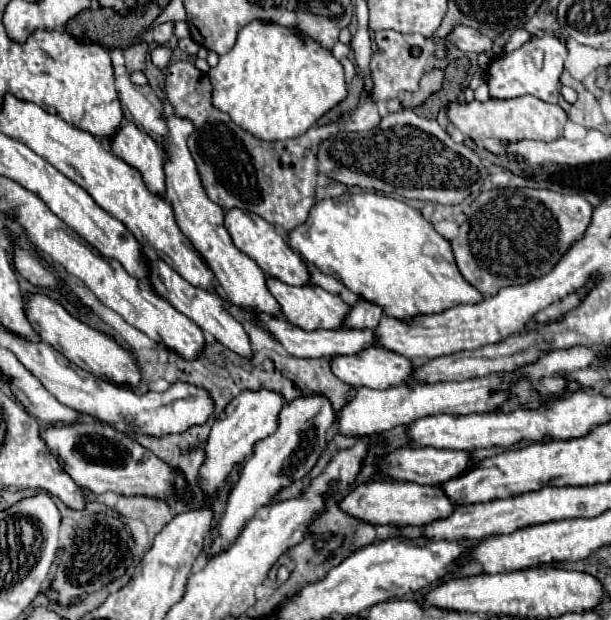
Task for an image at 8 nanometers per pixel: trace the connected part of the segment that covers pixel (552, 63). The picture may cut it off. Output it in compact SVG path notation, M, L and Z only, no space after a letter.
M531 36L519 50L513 50L509 54L497 56L487 70L487 84L489 84L489 94L491 98L515 98L523 94L537 96L541 100L557 102L559 94L559 76L563 74L563 64L567 60L567 48L565 44L553 36Z

